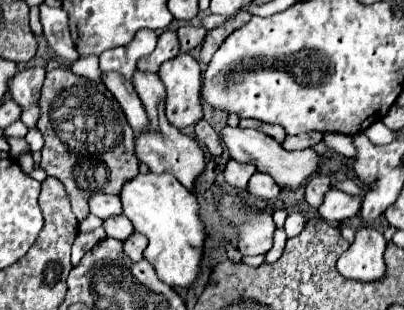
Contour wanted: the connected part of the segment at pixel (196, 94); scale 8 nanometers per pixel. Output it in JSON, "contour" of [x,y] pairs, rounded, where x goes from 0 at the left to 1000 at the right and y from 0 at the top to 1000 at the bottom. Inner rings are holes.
{"contour":[[[441,174],[396,213],[391,239],[416,297],[411,374],[436,413],[475,406],[500,381],[495,232],[490,194],[470,174]]]}

